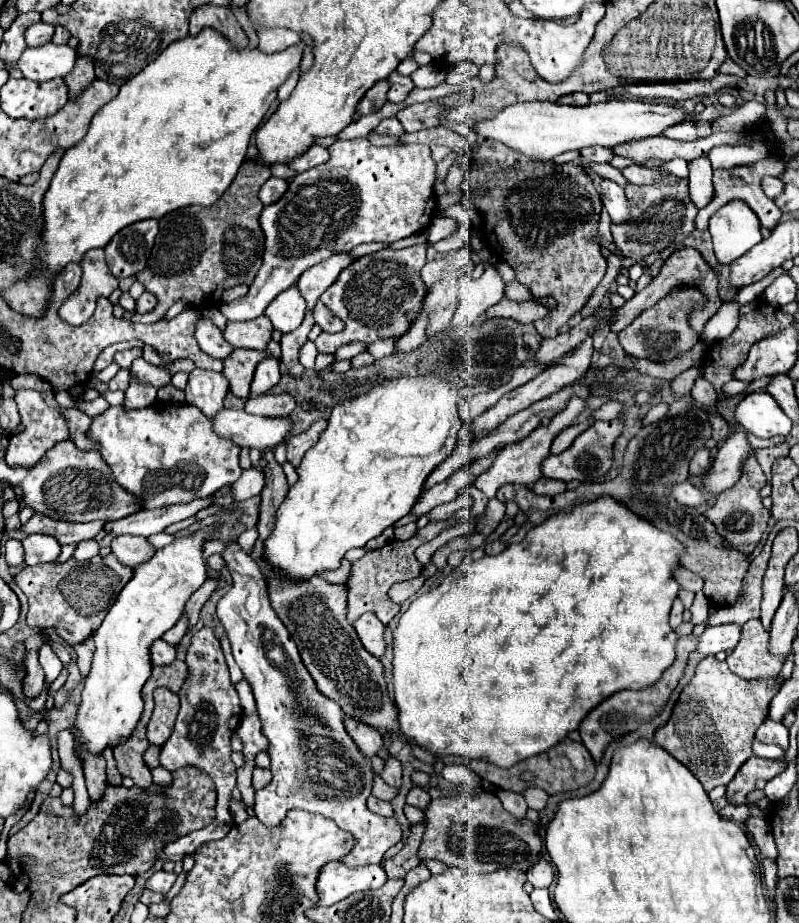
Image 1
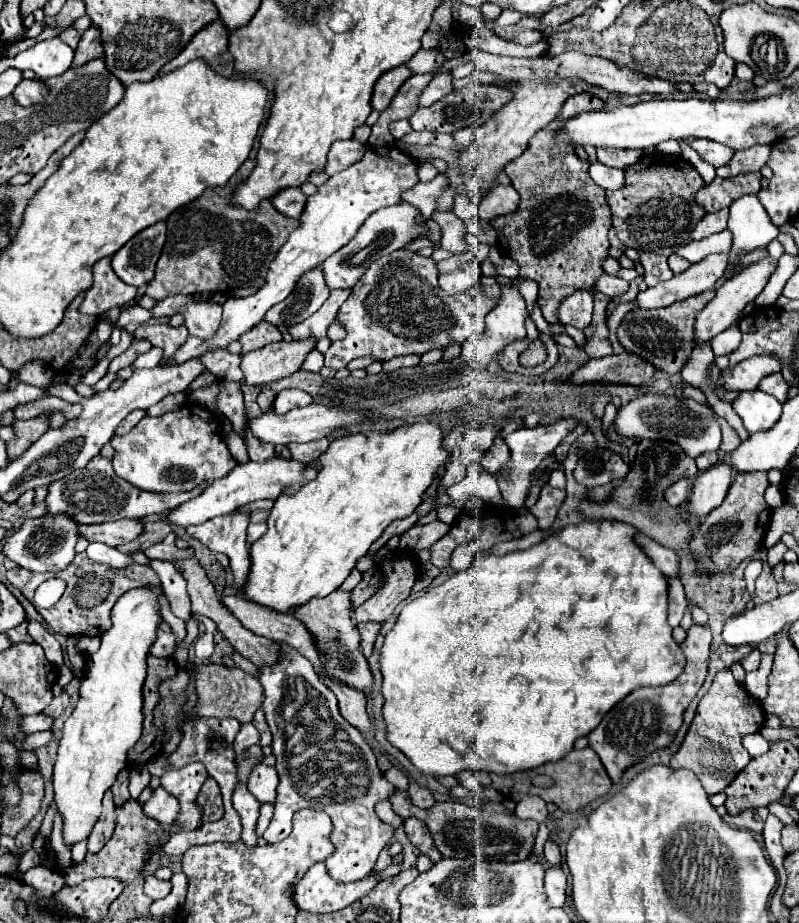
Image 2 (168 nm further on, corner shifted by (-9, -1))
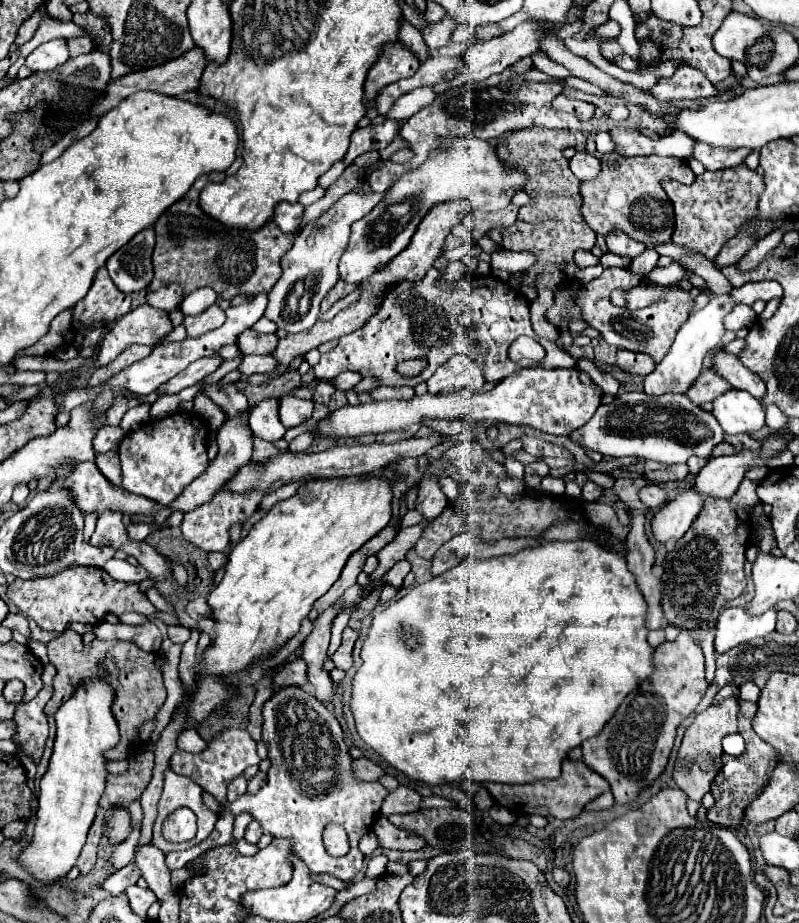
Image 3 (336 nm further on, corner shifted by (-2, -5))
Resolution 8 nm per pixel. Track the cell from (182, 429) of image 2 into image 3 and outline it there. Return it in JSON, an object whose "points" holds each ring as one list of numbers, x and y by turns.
{"points":[[178,410,160,420,150,420,136,432,124,436,118,456,122,464,122,488,168,504,208,468,208,424,192,412]]}

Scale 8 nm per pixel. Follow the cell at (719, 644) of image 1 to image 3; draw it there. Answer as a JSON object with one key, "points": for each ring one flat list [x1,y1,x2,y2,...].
{"points":[[730,606,720,614,716,622,714,650,720,654,752,638,764,638,774,632,776,622,778,622,776,608,770,608,764,614,748,614,746,608]]}

